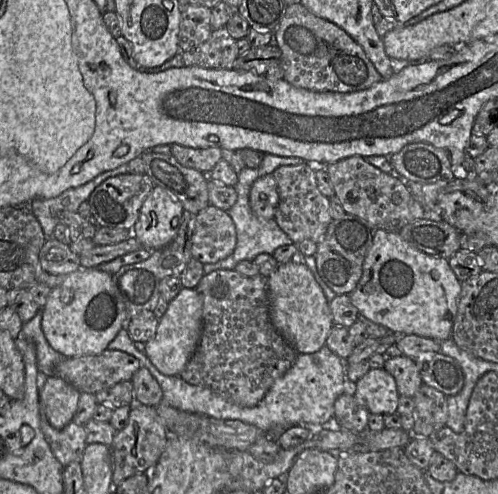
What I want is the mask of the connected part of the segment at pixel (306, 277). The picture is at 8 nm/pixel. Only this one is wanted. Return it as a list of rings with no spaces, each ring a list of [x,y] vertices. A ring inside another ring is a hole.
[[[298,251],[291,262],[280,264],[267,278],[267,293],[270,320],[275,329],[298,354],[311,354],[326,345],[335,324],[330,303],[313,273],[304,264],[304,258]]]

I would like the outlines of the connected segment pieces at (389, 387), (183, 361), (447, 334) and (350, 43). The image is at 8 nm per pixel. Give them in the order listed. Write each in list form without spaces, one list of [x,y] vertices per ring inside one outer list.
[[[372,368],[356,382],[355,398],[371,414],[397,412],[400,394],[394,377],[384,368]]]
[[[182,288],[159,319],[155,335],[145,343],[144,354],[159,372],[179,376],[192,357],[203,329],[203,300],[196,288]]]
[[[377,229],[364,262],[363,275],[350,299],[361,316],[385,326],[393,335],[415,334],[445,341],[451,338],[461,283],[449,260],[420,251],[397,232]]]
[[[301,3],[286,7],[273,40],[281,50],[283,79],[294,87],[314,92],[351,93],[366,90],[383,80],[350,35],[334,23],[315,16]]]

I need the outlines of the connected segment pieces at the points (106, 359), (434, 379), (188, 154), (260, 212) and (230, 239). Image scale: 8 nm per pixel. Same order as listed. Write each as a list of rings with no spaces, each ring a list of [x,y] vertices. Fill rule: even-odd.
[[[106,349],[98,355],[64,357],[54,369],[54,375],[75,387],[80,393],[95,394],[122,381],[131,381],[133,374],[141,367],[132,355],[119,350]]]
[[[428,352],[419,354],[414,361],[425,385],[446,396],[454,396],[462,390],[464,373],[454,358],[441,352]]]
[[[172,144],[171,155],[186,168],[196,169],[208,175],[216,163],[222,159],[221,148],[191,148],[180,144]]]
[[[273,174],[258,178],[251,186],[249,203],[253,213],[263,219],[274,219],[279,202],[277,183]]]
[[[208,205],[193,215],[187,226],[192,258],[202,264],[216,263],[233,254],[237,234],[233,220],[220,208]]]

